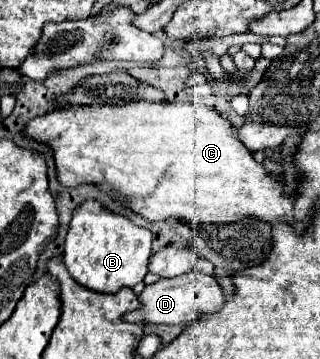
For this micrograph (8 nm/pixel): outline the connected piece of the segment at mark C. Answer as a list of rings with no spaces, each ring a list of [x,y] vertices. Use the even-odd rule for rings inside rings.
[[[139,101],[139,103],[125,103],[125,105],[95,105],[95,107],[79,107],[79,105],[67,105],[63,109],[57,109],[53,113],[47,113],[43,117],[35,117],[27,123],[25,133],[37,141],[43,141],[47,145],[53,147],[55,151],[55,165],[57,165],[57,177],[61,181],[61,185],[65,187],[75,187],[81,183],[97,183],[103,187],[103,191],[111,193],[113,197],[123,197],[127,201],[127,205],[143,215],[149,221],[165,221],[169,217],[175,217],[179,221],[191,221],[195,225],[201,223],[233,223],[237,219],[243,217],[257,217],[261,221],[293,221],[293,195],[285,197],[283,195],[283,183],[277,181],[275,177],[271,177],[265,167],[261,163],[257,163],[253,159],[253,155],[247,151],[247,147],[235,137],[235,129],[231,127],[231,123],[227,119],[223,119],[217,111],[203,107],[203,105],[195,105],[195,103],[149,103],[149,101]]]

